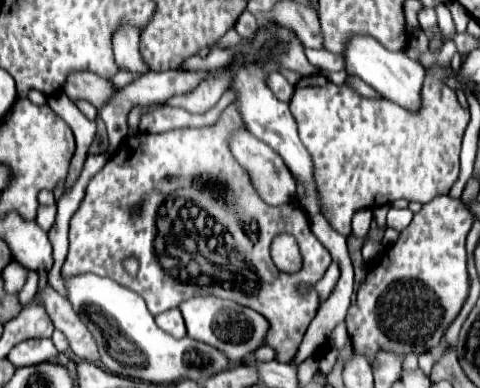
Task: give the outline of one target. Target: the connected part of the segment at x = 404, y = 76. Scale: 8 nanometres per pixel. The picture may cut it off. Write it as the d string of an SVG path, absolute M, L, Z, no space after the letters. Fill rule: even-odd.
M357 36L357 38L351 38L343 56L345 56L345 62L347 62L349 74L359 76L363 82L373 86L387 100L391 100L391 102L395 102L395 104L411 110L411 112L419 110L425 68L419 62L413 62L411 58L407 58L405 52L401 52L401 54L389 52L381 44L377 44L375 38Z

